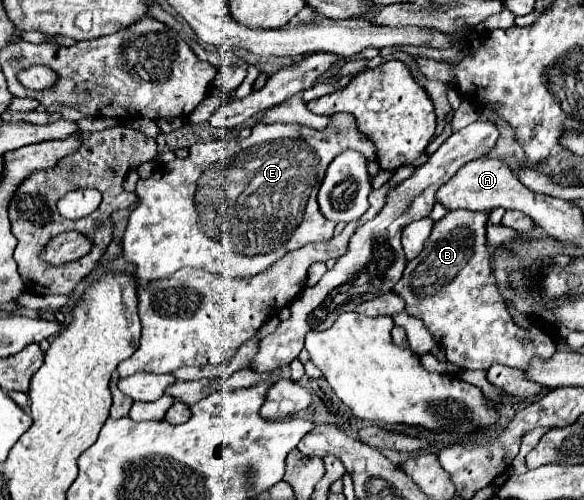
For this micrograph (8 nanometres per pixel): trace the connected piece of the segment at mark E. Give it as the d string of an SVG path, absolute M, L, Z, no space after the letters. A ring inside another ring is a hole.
M339 112L329 116L329 120L331 122L329 128L325 128L325 132L317 132L313 128L299 126L299 124L281 124L281 122L257 124L253 126L249 138L194 144L189 148L189 155L186 158L175 158L173 162L155 170L149 178L139 178L135 188L139 206L131 212L123 234L123 254L135 276L143 282L151 282L163 276L171 276L183 266L205 268L207 272L213 274L229 272L235 278L255 276L291 250L297 250L311 242L329 240L333 236L335 222L323 218L317 204L317 192L327 172L327 164L333 160L333 156L337 156L345 148L359 150L363 156L367 156L367 160L377 160L373 142L363 132L359 132L357 122L353 120L351 114ZM235 156L237 156L237 166L241 168L239 170L241 176L237 176L237 168L229 168L227 164Z

